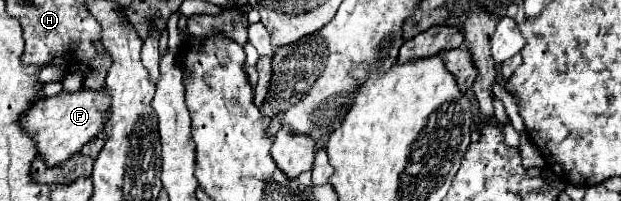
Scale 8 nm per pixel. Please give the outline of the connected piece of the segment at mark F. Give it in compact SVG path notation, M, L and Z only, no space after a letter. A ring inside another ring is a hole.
M84 89L76 93L62 91L60 95L36 101L28 111L20 115L18 123L34 139L36 153L38 157L42 157L44 165L54 167L68 161L74 153L80 151L80 147L84 147L90 139L94 139L100 133L100 129L104 127L108 105L110 99L104 97L102 91L84 91Z

